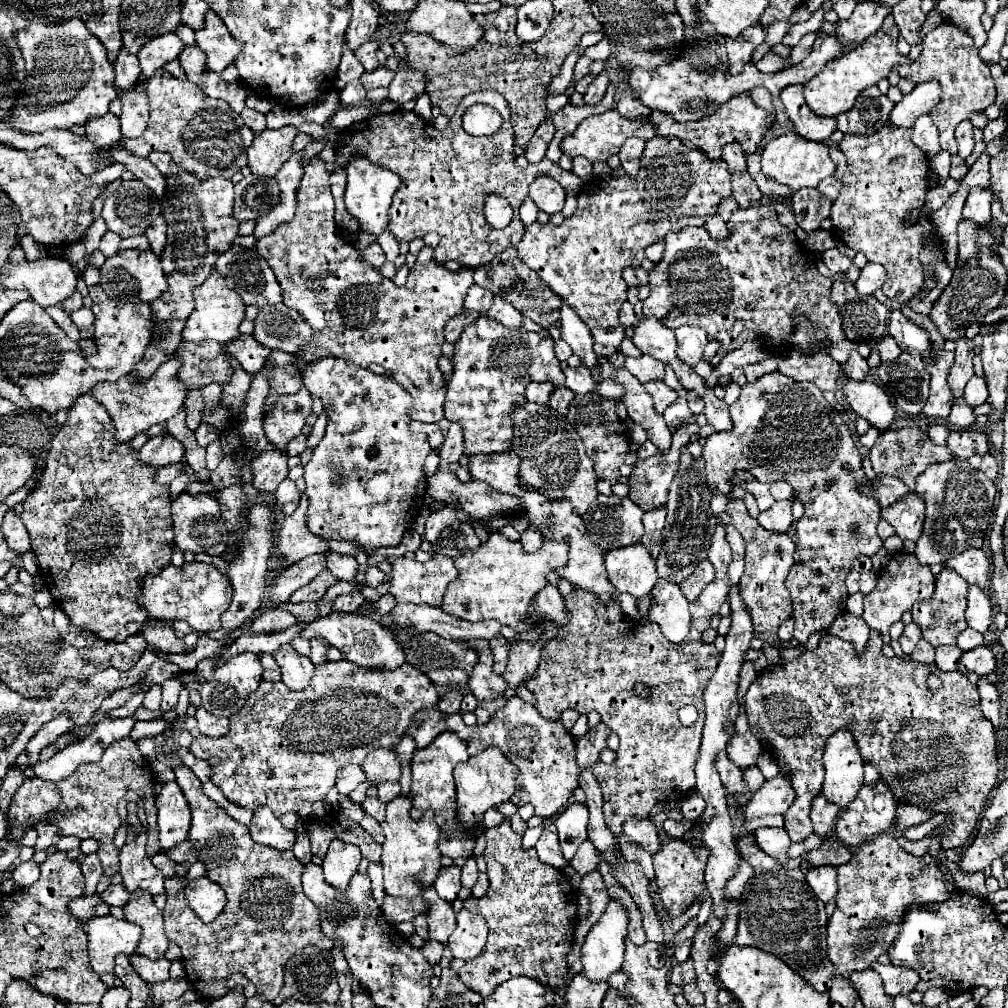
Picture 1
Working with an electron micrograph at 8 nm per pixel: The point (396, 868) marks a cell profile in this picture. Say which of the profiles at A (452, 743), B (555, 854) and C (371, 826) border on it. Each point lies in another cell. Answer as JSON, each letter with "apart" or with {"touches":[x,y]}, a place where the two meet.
{"A":{"touches":[422,815]},"B":"apart","C":{"touches":[383,833]}}

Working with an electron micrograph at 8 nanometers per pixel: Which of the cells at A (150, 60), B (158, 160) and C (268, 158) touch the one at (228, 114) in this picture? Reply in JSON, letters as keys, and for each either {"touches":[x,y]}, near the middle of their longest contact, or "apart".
{"A":{"touches":[154,73]},"B":{"touches":[162,151]},"C":{"touches":[247,148]}}

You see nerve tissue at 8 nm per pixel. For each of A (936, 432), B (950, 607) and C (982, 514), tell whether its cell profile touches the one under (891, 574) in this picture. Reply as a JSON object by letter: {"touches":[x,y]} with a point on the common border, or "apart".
{"A":"apart","B":{"touches":[927,598]},"C":{"touches":[920,561]}}

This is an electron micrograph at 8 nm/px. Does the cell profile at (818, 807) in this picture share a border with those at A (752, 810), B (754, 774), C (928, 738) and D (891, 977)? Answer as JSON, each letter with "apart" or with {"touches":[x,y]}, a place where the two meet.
{"A":"apart","B":"apart","C":{"touches":[810,811]},"D":"apart"}

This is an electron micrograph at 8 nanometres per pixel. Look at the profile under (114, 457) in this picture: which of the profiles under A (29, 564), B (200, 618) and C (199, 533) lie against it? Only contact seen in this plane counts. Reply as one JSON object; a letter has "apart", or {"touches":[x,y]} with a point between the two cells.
{"A":{"touches":[37,559]},"B":{"touches":[142,590]},"C":{"touches":[171,525]}}

